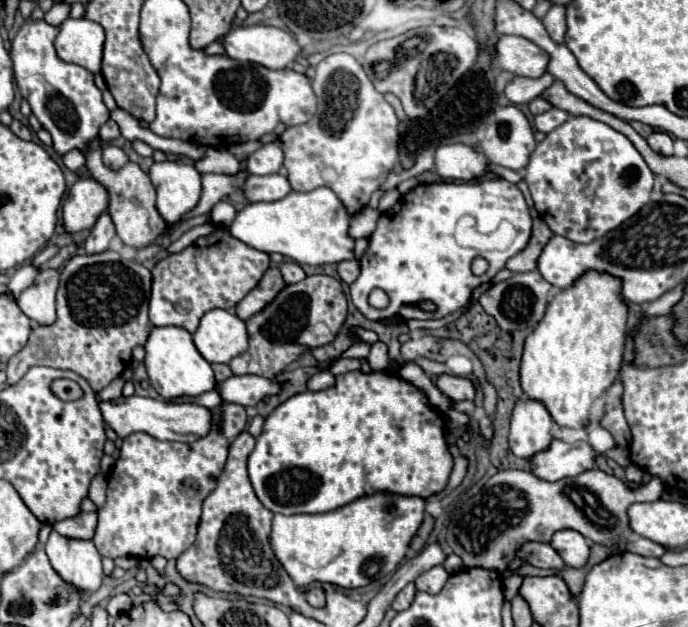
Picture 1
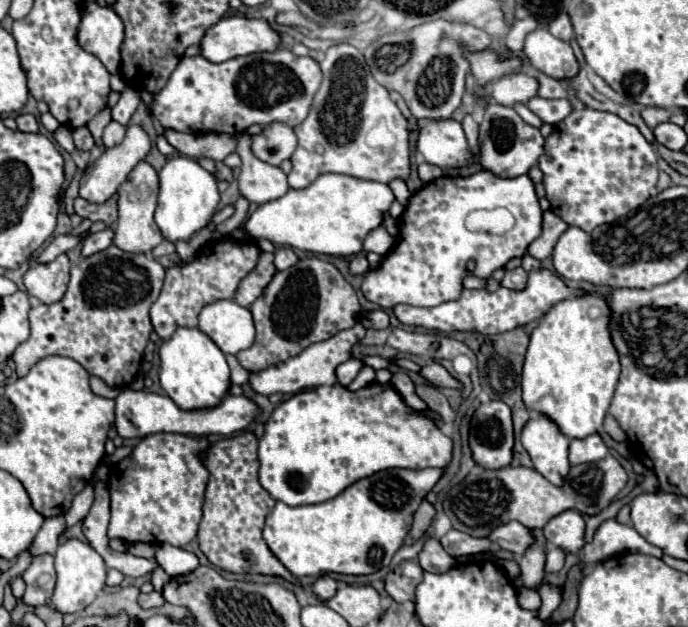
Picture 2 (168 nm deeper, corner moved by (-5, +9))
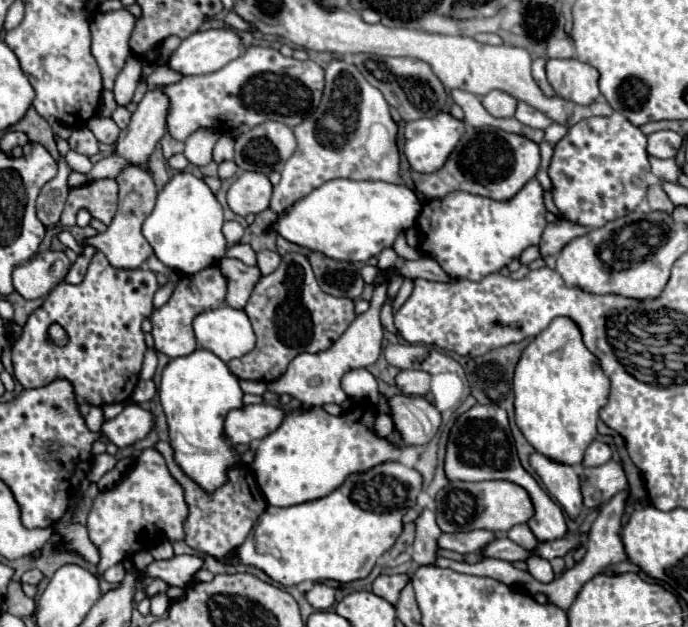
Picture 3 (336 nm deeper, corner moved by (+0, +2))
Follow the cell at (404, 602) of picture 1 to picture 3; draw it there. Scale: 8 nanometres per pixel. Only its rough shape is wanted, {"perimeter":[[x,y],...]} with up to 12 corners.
{"perimeter":[[381,574],[373,592],[391,606],[411,582],[411,574]]}

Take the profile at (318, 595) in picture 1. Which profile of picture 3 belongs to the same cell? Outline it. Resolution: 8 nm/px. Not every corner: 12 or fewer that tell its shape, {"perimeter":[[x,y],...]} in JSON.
{"perimeter":[[315,584],[305,596],[317,610],[335,604],[335,590]]}

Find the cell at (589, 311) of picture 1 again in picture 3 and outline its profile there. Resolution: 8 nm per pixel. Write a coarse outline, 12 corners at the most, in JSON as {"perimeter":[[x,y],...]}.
{"perimeter":[[571,318],[529,342],[515,422],[581,464],[611,380]]}

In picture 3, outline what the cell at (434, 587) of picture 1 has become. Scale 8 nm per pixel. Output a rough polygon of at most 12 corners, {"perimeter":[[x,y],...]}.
{"perimeter":[[431,510],[415,520],[417,536],[411,558],[433,564],[439,552],[441,530]]}

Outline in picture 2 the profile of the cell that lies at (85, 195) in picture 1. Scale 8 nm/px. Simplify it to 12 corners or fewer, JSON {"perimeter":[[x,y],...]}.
{"perimeter":[[128,125],[84,173],[80,197],[104,203],[152,149],[142,125]]}

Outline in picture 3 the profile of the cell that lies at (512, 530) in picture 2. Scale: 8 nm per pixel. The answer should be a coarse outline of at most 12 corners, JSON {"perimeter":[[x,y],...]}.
{"perimeter":[[491,530],[443,534],[439,548],[477,552],[497,540]]}

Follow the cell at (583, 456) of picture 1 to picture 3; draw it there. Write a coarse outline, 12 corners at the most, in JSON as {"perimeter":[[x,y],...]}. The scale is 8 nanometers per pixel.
{"perimeter":[[593,442],[583,466],[601,466],[611,460],[611,448]]}

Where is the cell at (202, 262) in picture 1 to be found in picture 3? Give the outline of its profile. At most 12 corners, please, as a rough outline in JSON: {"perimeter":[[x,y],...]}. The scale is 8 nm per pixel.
{"perimeter":[[209,266],[179,280],[151,312],[155,350],[169,358],[197,348],[191,328],[223,306],[227,278]]}

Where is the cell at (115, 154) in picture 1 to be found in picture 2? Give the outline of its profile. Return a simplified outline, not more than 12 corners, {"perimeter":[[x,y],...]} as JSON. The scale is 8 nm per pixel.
{"perimeter":[[110,121],[102,133],[106,147],[114,147],[124,139],[126,127]]}

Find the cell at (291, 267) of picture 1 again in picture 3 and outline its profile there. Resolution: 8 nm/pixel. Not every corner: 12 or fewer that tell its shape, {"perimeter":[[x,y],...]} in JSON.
{"perimeter":[[271,250],[257,252],[263,276],[275,272],[281,256]]}

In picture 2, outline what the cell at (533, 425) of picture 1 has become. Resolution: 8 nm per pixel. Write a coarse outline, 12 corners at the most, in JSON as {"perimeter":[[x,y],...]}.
{"perimeter":[[532,415],[522,445],[538,473],[564,485],[572,467],[566,439],[548,417]]}

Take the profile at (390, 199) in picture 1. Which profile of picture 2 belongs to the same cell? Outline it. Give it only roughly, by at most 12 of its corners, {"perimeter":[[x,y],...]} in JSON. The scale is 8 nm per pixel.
{"perimeter":[[324,173],[258,207],[246,233],[336,257],[382,225],[386,183]]}

